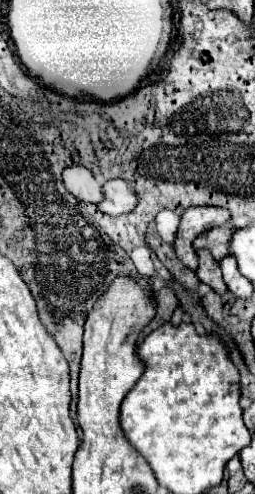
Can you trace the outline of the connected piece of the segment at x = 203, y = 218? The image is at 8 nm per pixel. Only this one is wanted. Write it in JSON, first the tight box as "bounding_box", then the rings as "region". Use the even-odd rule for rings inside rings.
{"bounding_box":[175,206,231,270],"region":[[[191,206],[183,212],[177,240],[175,240],[175,252],[179,260],[191,268],[197,270],[197,252],[193,248],[193,240],[207,230],[209,226],[219,226],[225,224],[231,218],[227,208],[219,206]]]}

